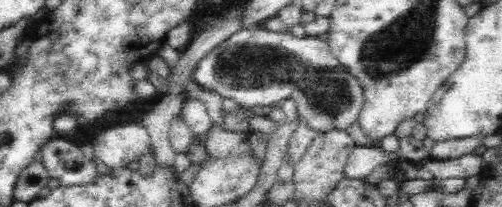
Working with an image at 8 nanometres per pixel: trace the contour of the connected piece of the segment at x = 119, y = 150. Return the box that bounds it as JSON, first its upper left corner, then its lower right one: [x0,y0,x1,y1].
[91,123,150,166]

